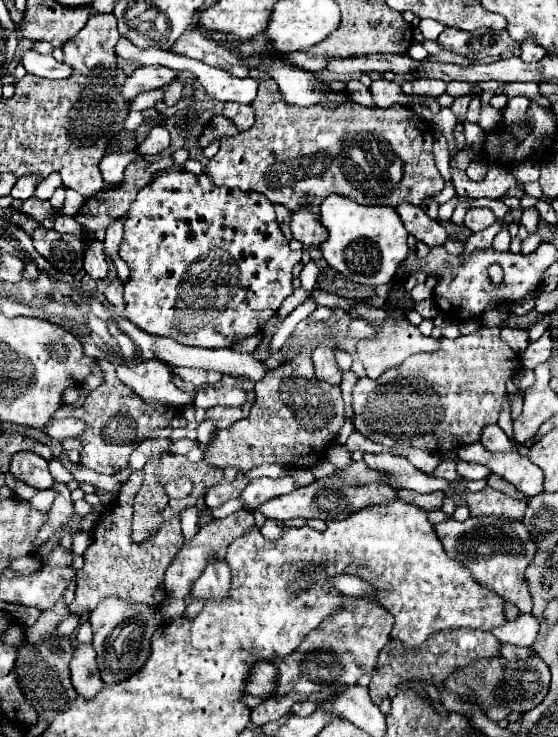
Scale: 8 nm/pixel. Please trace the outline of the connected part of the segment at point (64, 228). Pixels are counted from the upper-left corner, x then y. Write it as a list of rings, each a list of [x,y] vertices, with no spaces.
[[[57,216],[53,222],[53,228],[62,234],[79,234],[81,232],[81,226],[77,224],[77,220],[73,216]]]

